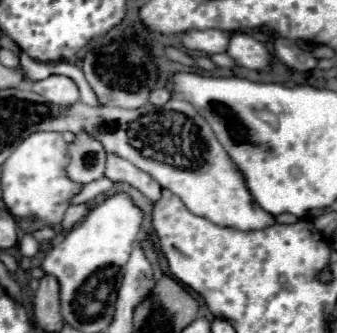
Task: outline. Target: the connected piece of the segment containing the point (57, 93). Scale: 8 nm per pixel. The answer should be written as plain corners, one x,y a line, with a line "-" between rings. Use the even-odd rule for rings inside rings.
51,75
43,81
31,83
31,91
47,97
47,101
57,103
57,105
69,105
79,99
79,89
77,85
63,75

